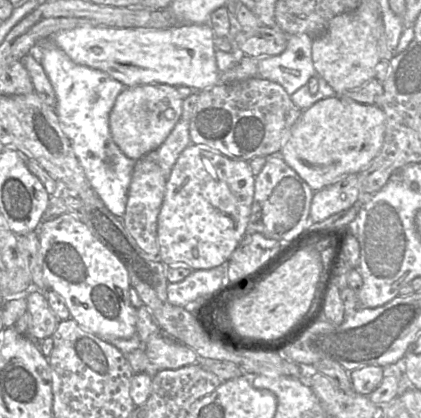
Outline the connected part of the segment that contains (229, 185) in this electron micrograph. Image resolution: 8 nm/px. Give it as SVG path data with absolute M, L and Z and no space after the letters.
M191 143L181 152L167 177L158 216L159 260L167 267L184 265L192 271L212 269L228 262L247 234L254 190L255 176L247 161L233 160L212 149Z

